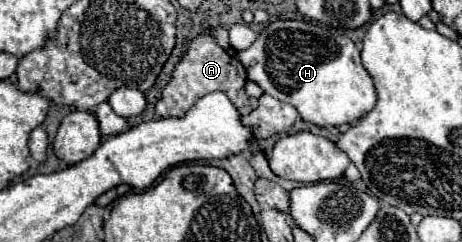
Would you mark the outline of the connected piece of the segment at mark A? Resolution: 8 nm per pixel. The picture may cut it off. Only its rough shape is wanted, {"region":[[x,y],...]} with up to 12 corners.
{"region":[[203,31],[189,43],[155,115],[185,117],[223,91],[251,113],[245,67]]}

